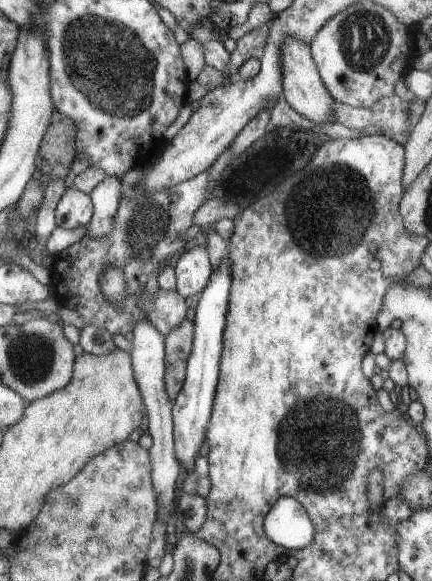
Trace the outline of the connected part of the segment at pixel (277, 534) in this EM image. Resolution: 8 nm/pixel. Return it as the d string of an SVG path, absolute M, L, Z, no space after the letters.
M288 496L281 497L263 522L269 543L288 552L306 548L312 542L314 530L304 508Z

